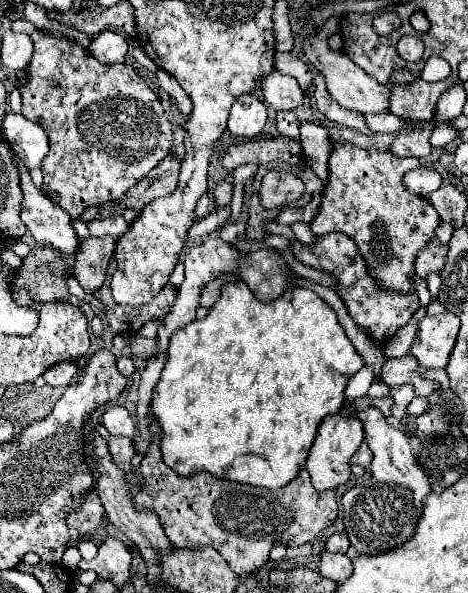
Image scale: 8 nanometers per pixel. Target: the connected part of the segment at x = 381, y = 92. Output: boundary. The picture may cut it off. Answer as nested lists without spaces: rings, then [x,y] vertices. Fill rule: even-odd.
[[[329,18],[323,26],[323,30],[319,30],[317,34],[309,36],[305,40],[305,56],[309,58],[309,62],[325,76],[327,80],[327,90],[329,94],[339,102],[339,106],[347,108],[347,110],[355,110],[355,112],[361,112],[361,114],[381,114],[381,112],[389,112],[389,92],[391,88],[389,86],[383,86],[379,82],[375,82],[375,78],[371,78],[369,74],[365,74],[359,66],[355,66],[349,56],[345,52],[335,52],[329,48],[327,44],[327,38],[330,37],[340,27],[340,21],[337,18]]]

